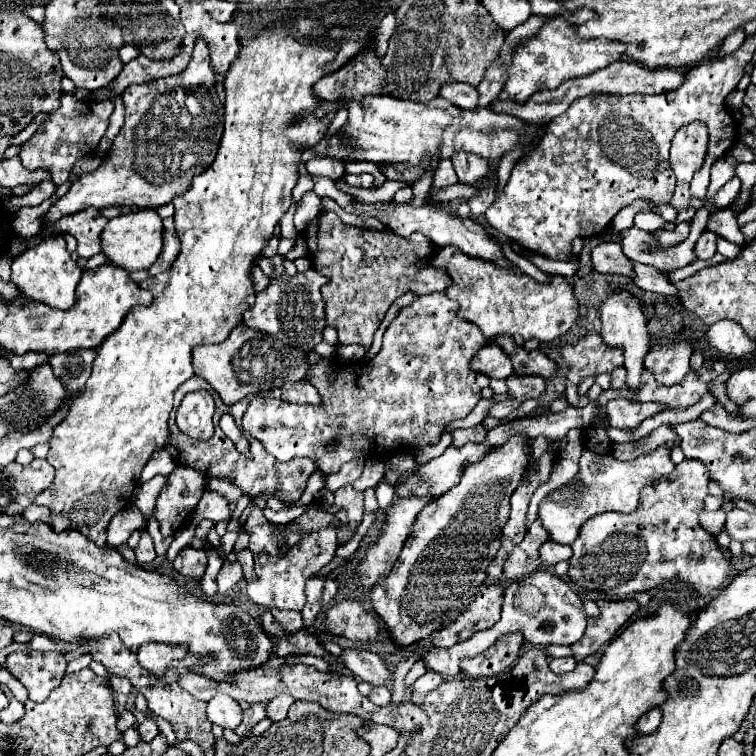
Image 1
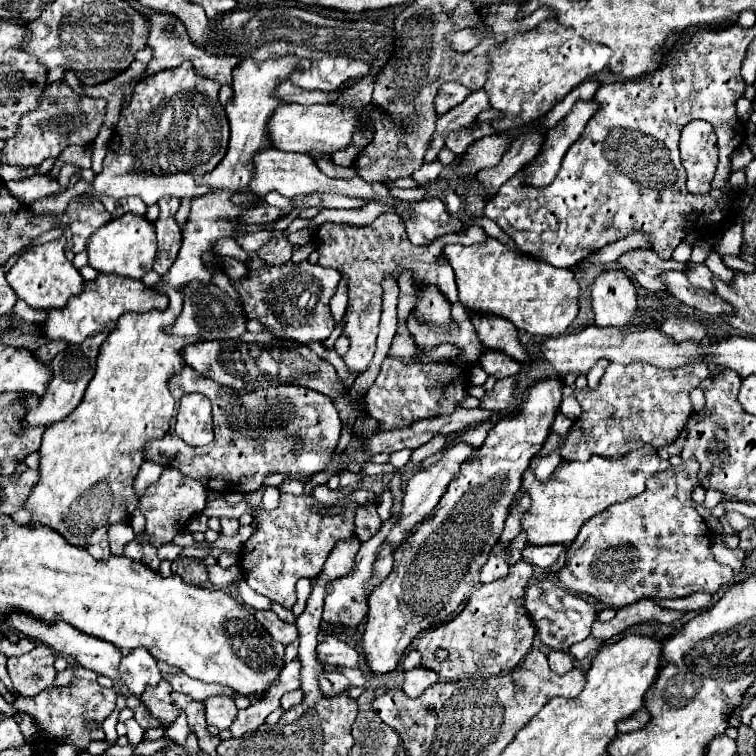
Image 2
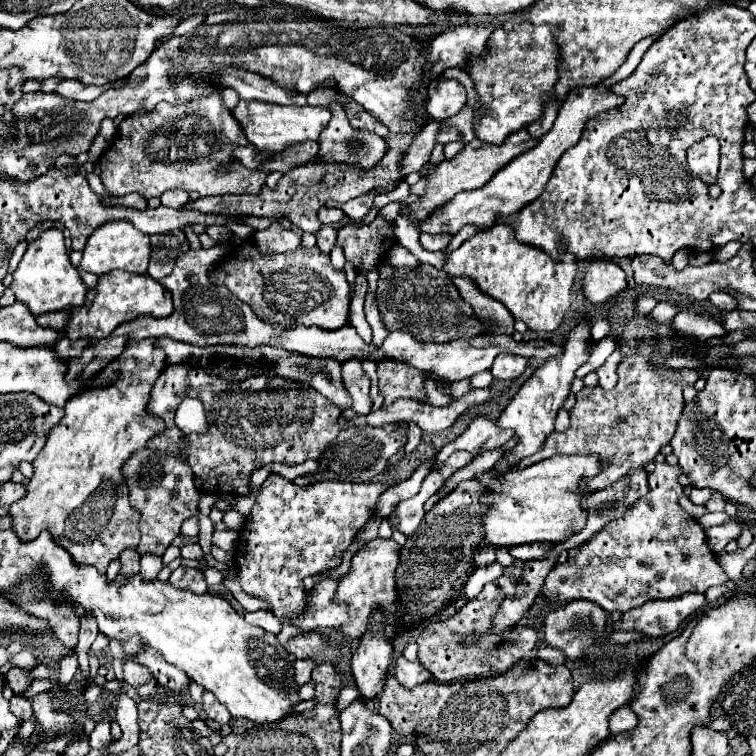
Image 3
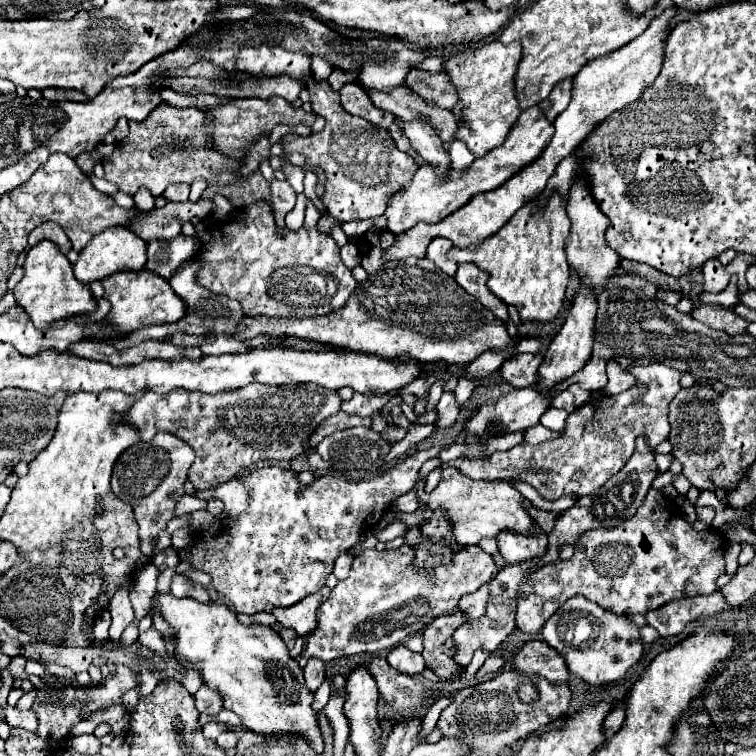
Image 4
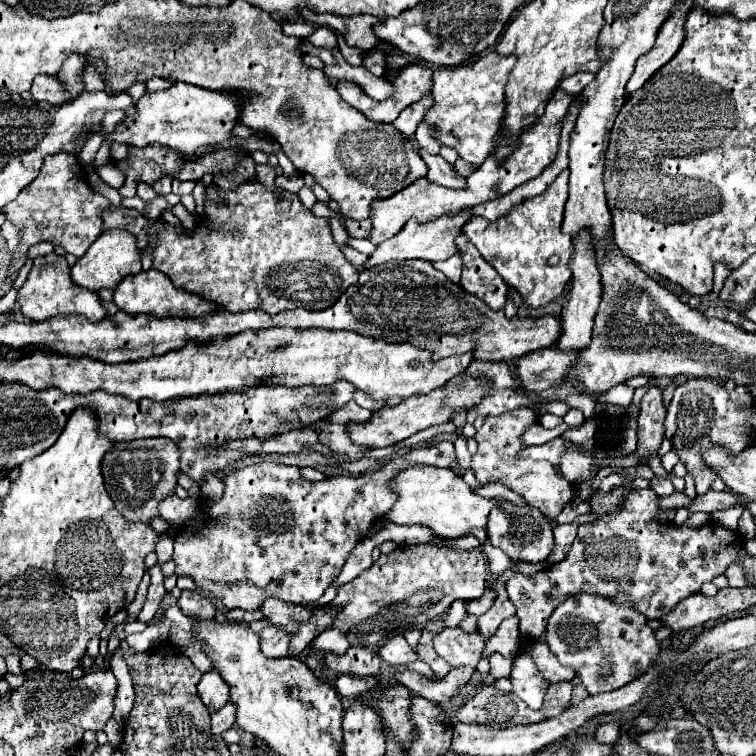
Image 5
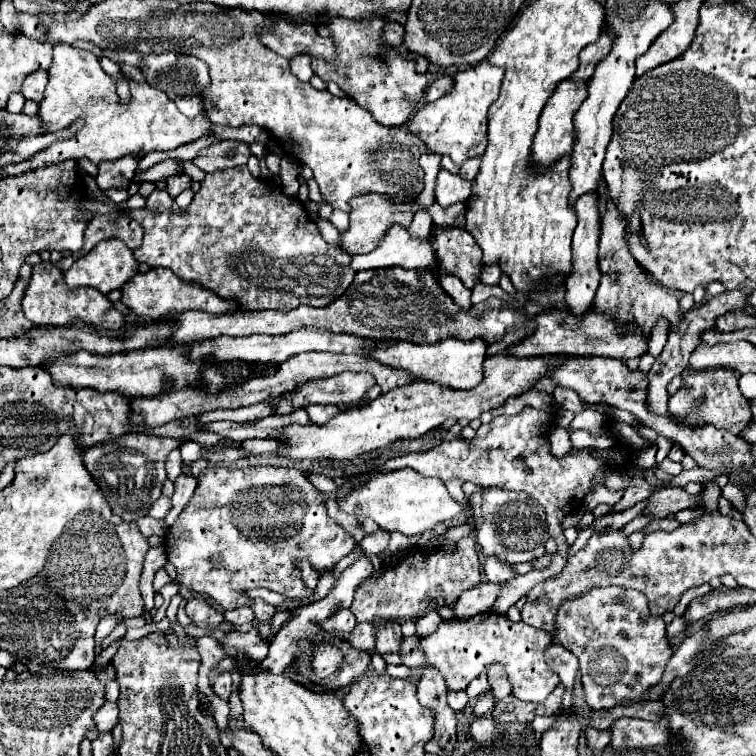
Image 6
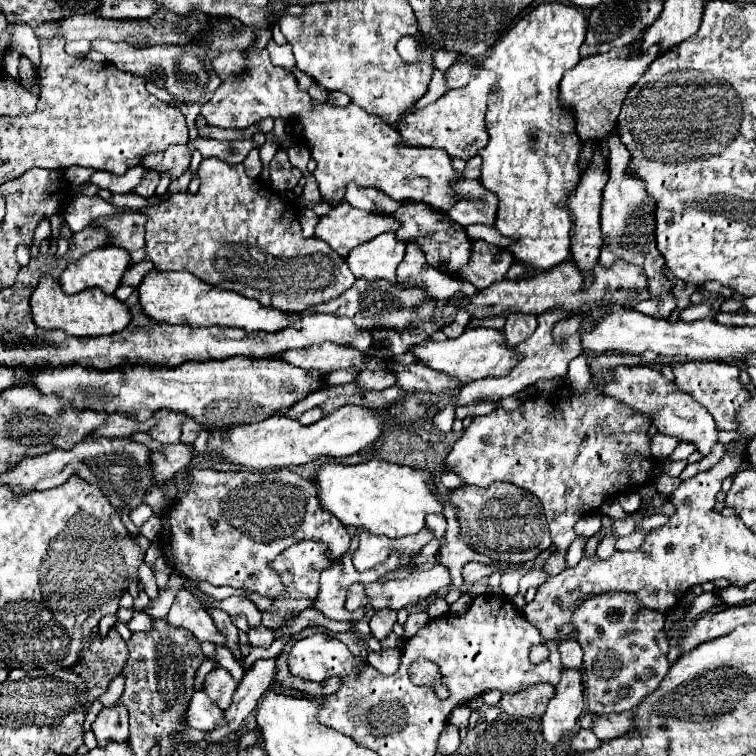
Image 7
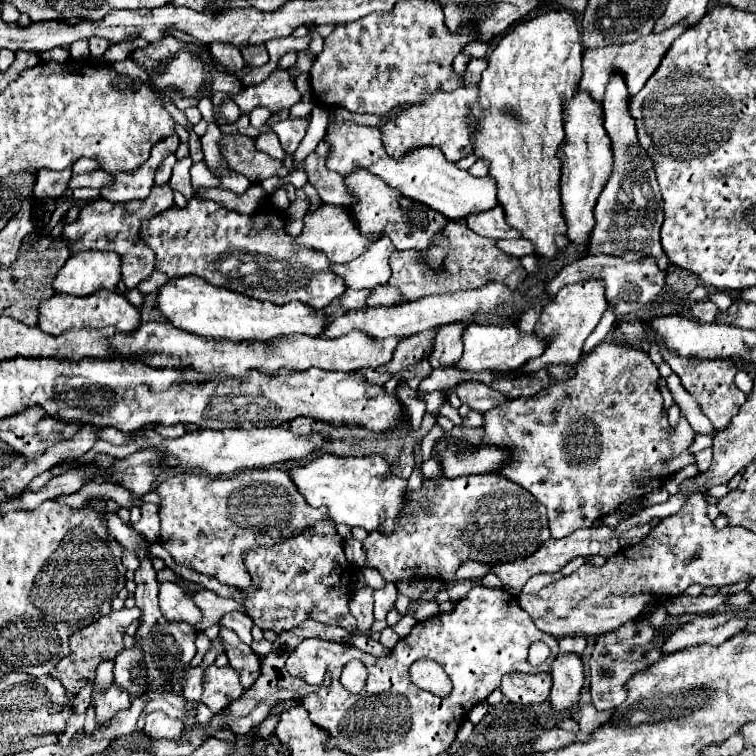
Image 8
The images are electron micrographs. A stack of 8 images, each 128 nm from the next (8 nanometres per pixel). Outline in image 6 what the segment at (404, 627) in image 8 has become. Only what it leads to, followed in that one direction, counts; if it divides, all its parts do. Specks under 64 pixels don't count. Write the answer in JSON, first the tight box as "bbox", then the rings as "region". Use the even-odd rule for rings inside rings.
{"bbox":[416,612,442,638],"region":[[[426,612],[424,616],[420,616],[420,620],[416,620],[416,634],[420,638],[428,636],[438,628],[440,622],[442,622],[442,618],[438,616],[438,612]]]}

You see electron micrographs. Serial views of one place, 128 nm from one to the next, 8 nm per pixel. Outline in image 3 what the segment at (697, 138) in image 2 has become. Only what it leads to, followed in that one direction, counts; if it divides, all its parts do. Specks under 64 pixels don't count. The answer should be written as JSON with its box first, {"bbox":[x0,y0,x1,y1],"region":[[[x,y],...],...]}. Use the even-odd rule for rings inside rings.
{"bbox":[688,136,720,184],"region":[[[706,136],[704,140],[688,148],[688,166],[706,184],[712,184],[716,180],[718,160],[720,160],[720,144],[714,136]]]}

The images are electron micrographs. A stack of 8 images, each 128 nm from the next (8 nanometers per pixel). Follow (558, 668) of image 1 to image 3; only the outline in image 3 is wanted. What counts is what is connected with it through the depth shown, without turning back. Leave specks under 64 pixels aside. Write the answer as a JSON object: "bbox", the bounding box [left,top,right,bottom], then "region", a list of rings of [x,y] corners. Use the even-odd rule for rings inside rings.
{"bbox":[536,646,566,666],"region":[[[544,646],[544,648],[536,650],[536,658],[538,658],[538,660],[544,660],[546,664],[552,664],[552,666],[560,666],[560,664],[564,664],[564,660],[566,660],[560,650],[550,648],[550,646]]]}

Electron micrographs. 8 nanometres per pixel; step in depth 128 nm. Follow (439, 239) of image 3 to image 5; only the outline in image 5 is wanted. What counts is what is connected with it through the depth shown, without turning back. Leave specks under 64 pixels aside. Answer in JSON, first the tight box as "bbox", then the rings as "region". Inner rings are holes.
{"bbox":[434,254,462,284],"region":[[[458,254],[448,258],[446,262],[436,262],[434,264],[434,268],[444,272],[448,276],[448,280],[454,280],[454,284],[460,284],[460,266],[462,266],[462,260],[460,260]]]}

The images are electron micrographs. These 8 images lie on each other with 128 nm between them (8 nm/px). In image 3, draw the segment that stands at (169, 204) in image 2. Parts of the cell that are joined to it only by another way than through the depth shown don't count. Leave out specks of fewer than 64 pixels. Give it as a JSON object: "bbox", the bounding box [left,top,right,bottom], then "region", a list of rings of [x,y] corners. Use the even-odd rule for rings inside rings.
{"bbox":[148,190,188,280],"region":[[[168,190],[168,192],[164,192],[162,196],[160,196],[160,200],[162,200],[162,204],[186,204],[188,202],[188,192],[184,192],[184,190]],[[182,230],[170,234],[152,234],[150,244],[152,244],[152,254],[150,254],[148,276],[152,276],[154,280],[162,280],[164,276],[168,276],[174,268],[176,256],[188,250],[188,240]]]}

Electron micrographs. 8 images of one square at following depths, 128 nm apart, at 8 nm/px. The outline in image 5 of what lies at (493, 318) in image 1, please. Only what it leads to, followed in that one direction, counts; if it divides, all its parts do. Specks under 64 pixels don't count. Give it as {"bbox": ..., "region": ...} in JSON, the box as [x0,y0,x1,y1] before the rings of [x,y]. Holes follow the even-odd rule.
{"bbox":[462,170,572,308],"region":[[[568,170],[560,172],[560,176],[540,196],[516,204],[508,216],[502,216],[494,222],[476,216],[462,228],[468,240],[480,250],[482,258],[496,268],[508,286],[520,292],[522,300],[530,308],[538,308],[556,300],[570,280],[568,260],[572,256],[572,236],[562,234],[560,230],[566,198]]]}

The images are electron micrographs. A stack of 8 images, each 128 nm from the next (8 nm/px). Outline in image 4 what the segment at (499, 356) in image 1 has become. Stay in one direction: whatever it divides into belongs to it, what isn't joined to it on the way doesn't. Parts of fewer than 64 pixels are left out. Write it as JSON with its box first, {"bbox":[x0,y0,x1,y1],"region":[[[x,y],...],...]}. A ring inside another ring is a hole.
{"bbox":[500,352,542,388],"region":[[[542,352],[538,354],[518,354],[506,360],[500,368],[500,376],[512,384],[514,388],[530,388],[536,386],[538,366],[542,362]]]}

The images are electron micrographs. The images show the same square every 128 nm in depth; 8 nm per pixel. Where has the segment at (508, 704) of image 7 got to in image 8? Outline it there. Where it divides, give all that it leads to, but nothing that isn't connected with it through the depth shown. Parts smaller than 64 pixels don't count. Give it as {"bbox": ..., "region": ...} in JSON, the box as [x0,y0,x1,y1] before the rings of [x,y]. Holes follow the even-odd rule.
{"bbox":[502,672,552,704],"region":[[[510,672],[502,678],[502,694],[514,704],[540,704],[548,700],[552,678],[546,672],[520,674]]]}

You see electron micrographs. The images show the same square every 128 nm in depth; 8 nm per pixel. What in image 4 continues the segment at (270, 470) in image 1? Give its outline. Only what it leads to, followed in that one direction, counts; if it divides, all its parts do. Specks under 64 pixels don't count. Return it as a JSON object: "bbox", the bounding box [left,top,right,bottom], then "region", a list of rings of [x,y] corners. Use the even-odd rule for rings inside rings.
{"bbox":[124,384,340,490],"region":[[[250,384],[234,392],[204,394],[176,388],[168,394],[146,392],[124,414],[124,420],[132,424],[144,442],[150,442],[158,432],[168,432],[190,444],[196,452],[196,460],[190,466],[188,480],[196,490],[216,488],[238,472],[244,472],[258,462],[294,460],[304,452],[302,442],[320,426],[322,420],[334,416],[340,410],[340,394],[316,384],[296,386],[262,386]]]}

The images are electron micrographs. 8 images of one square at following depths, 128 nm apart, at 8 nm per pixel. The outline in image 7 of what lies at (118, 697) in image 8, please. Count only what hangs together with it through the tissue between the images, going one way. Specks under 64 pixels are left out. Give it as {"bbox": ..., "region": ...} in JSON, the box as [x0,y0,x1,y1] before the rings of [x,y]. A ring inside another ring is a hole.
{"bbox":[92,702,128,746],"region":[[[116,702],[110,708],[102,708],[92,722],[92,732],[98,740],[98,746],[106,746],[108,740],[124,742],[128,738],[128,712],[124,704]]]}

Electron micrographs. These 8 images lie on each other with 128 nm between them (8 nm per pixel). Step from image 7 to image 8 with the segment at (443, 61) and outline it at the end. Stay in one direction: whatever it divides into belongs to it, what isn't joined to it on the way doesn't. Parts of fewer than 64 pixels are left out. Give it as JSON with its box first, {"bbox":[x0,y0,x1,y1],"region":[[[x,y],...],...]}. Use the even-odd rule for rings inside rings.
{"bbox":[462,41,489,58],"region":[[[473,41],[463,48],[462,54],[468,54],[471,58],[483,58],[486,56],[488,47],[489,42],[481,43],[478,41]]]}

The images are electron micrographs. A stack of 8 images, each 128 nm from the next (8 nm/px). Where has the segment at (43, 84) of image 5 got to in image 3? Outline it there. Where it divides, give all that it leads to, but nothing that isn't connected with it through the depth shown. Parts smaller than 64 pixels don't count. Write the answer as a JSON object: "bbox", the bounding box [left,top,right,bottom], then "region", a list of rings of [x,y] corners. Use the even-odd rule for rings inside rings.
{"bbox":[54,80,108,102],"region":[[[66,80],[66,82],[60,82],[60,84],[54,88],[54,92],[60,94],[60,96],[64,96],[64,98],[70,98],[70,100],[86,100],[86,102],[90,102],[90,100],[98,98],[106,88],[108,88],[108,86],[96,88],[96,86],[82,86],[82,84],[76,82],[76,80]]]}

